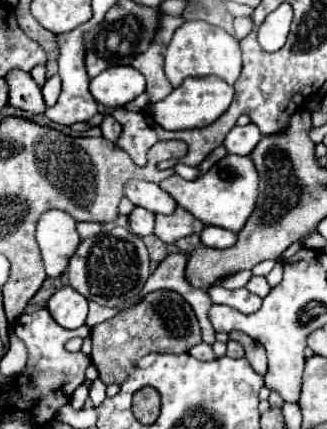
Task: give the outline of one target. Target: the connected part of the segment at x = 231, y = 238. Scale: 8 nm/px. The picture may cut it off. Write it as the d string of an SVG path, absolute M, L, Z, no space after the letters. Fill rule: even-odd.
M204 227L200 233L200 239L206 247L216 247L216 249L228 249L238 241L238 235L234 231L222 229L222 227Z

